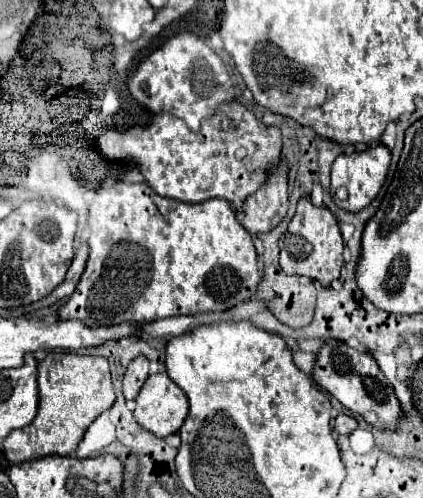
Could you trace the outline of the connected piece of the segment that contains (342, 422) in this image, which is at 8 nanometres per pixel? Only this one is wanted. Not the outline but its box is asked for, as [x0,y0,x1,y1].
[335,415,357,435]

